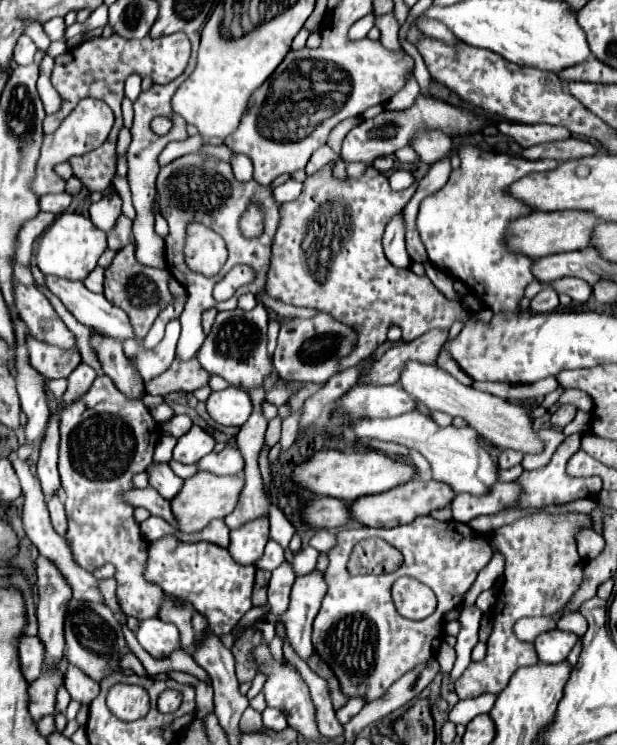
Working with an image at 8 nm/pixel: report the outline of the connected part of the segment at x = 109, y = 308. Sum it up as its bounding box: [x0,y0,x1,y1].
[44,275,136,341]

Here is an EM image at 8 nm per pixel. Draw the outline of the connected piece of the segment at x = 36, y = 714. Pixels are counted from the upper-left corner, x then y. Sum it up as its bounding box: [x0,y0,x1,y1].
[30,667,64,721]

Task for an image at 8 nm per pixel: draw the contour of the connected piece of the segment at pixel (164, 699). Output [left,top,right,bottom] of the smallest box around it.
[158,691,182,713]

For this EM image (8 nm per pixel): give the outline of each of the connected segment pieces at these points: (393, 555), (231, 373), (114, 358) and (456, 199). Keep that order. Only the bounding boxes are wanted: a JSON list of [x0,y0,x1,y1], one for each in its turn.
[[348,539,402,575],[198,305,272,387],[90,331,144,395],[416,147,560,311]]

